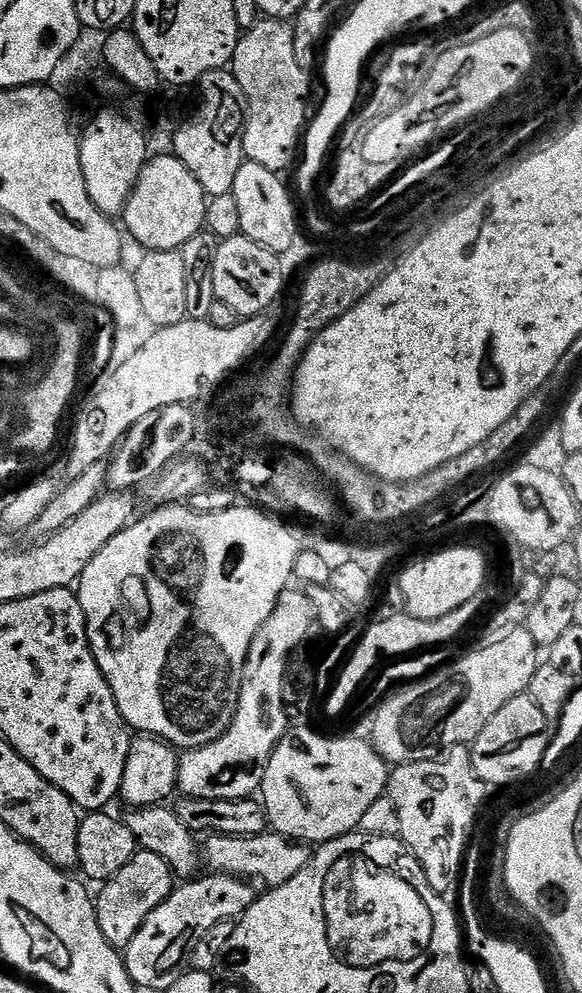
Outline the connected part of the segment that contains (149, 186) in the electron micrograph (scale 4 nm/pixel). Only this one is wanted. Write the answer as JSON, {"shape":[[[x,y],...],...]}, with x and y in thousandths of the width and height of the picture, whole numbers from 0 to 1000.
{"shape":[[[301,155],[263,156],[247,166],[244,175],[223,195],[220,205],[210,215],[211,229],[220,229],[218,237],[242,246],[242,251],[256,254],[292,252],[301,254],[316,249],[333,236],[352,233],[351,221],[359,198],[351,196],[340,179],[320,171],[320,167]]]}

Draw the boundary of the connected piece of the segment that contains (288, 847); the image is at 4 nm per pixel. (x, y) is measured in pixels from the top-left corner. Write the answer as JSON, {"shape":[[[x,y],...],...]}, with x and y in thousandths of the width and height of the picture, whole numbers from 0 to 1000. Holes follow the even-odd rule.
{"shape":[[[455,836],[442,842],[375,842],[359,841],[347,850],[347,862],[366,879],[388,882],[411,882],[428,888],[445,888],[460,894],[476,894],[512,876],[519,876],[536,865],[538,855],[531,851],[485,842],[478,838]],[[448,886],[448,887],[447,887]]]}

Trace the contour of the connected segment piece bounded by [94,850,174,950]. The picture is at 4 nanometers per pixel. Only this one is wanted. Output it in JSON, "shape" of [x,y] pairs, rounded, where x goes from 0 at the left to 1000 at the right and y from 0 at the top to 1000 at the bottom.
{"shape":[[[241,856],[235,857],[230,864],[223,864],[223,868],[216,868],[216,872],[210,872],[210,876],[203,876],[203,880],[177,887],[174,894],[179,895],[174,896],[172,902],[168,898],[162,906],[168,933],[175,937],[175,941],[191,949],[194,955],[213,957],[230,945],[230,941],[237,941],[244,928],[259,918],[271,916],[271,912],[278,912],[278,908],[285,908],[285,904],[299,896],[299,883],[294,872],[278,864],[271,864],[271,860]]]}

